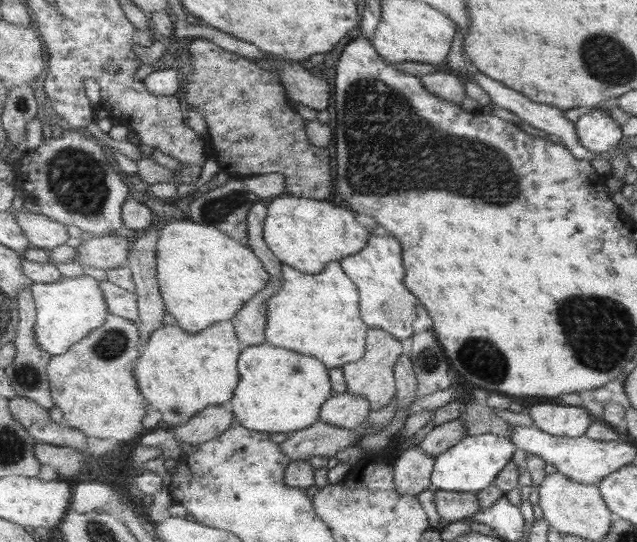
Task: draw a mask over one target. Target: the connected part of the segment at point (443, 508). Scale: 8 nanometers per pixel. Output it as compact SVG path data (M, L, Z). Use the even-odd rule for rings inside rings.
M437 489L434 504L440 515L440 523L445 525L463 518L471 518L480 511L478 493L453 492Z

